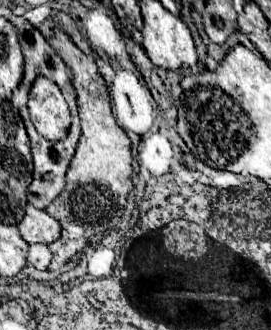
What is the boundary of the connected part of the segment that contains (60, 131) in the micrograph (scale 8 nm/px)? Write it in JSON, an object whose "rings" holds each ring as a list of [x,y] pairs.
{"rings":[[[38,77],[28,99],[30,119],[40,135],[50,141],[64,139],[70,127],[70,111],[60,89],[46,77]]]}

